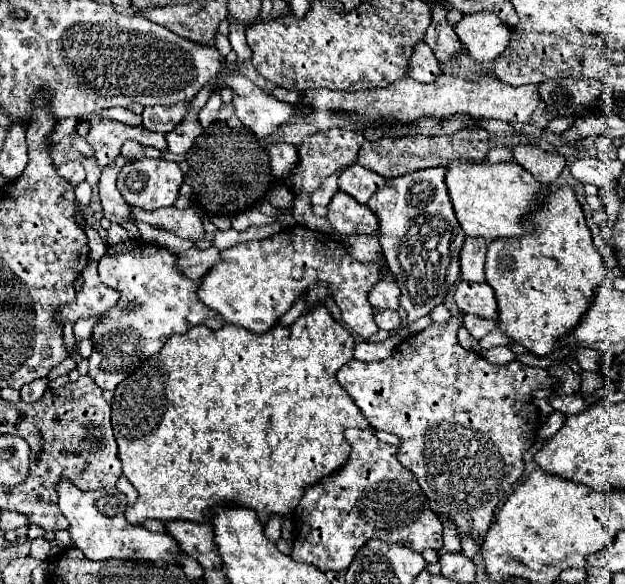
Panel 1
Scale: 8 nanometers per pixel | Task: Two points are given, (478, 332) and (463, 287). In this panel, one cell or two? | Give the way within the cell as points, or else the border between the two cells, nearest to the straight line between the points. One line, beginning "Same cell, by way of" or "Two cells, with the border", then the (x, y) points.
Two cells, with the border (464, 314), (472, 314), (473, 316), (478, 316), (489, 320), (497, 320)

